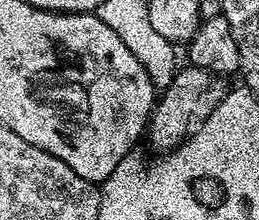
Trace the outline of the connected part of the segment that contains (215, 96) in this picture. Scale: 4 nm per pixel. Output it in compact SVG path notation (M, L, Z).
M190 63L178 70L172 81L162 90L158 96L155 108L151 111L149 122L149 137L151 133L151 145L159 151L170 151L178 145L182 145L191 134L196 133L205 123L209 115L221 104L229 92L226 76L212 71L198 63Z

